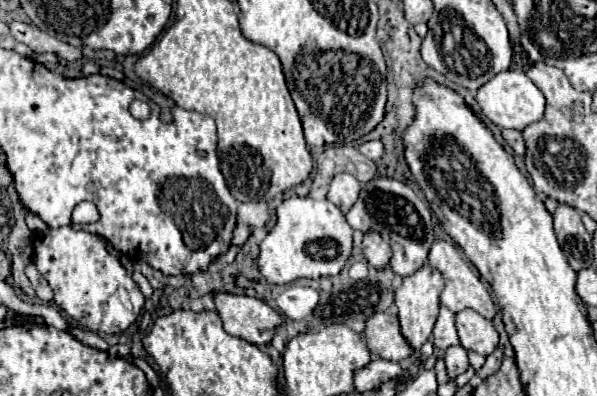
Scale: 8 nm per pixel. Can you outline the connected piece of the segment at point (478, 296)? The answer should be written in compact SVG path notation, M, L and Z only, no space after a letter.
M434 242L432 248L430 248L430 256L428 256L428 262L430 266L434 266L436 270L442 272L444 276L444 290L440 294L440 302L444 306L448 306L454 314L462 312L464 308L472 308L476 310L480 316L484 316L486 320L492 320L496 316L496 304L492 302L492 296L490 292L486 290L484 282L480 280L480 275L476 267L466 258L461 248L452 244L452 242Z

